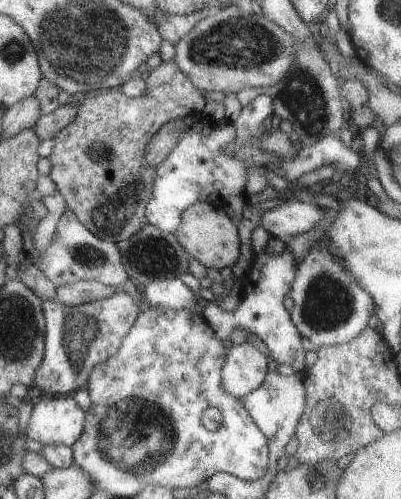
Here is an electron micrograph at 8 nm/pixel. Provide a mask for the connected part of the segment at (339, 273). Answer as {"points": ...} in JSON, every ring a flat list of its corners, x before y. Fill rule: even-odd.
{"points":[[326,240,309,247,296,268,288,296,293,302,289,317,294,328,316,348,338,346,352,340,374,314,372,298,354,282,342,261,334,258]]}

